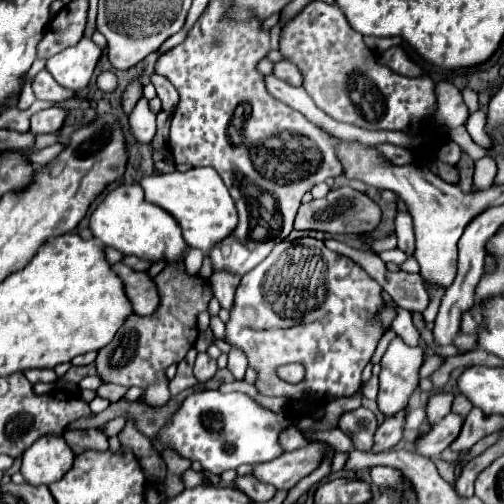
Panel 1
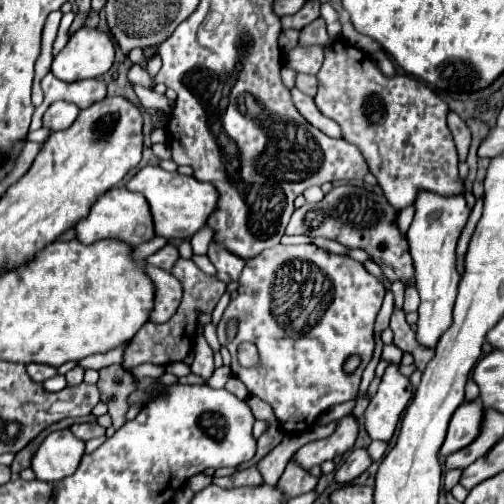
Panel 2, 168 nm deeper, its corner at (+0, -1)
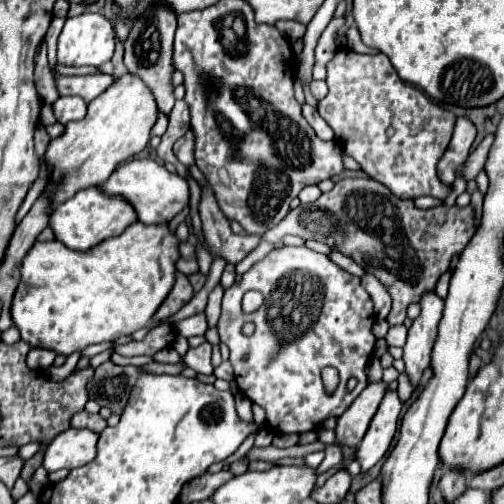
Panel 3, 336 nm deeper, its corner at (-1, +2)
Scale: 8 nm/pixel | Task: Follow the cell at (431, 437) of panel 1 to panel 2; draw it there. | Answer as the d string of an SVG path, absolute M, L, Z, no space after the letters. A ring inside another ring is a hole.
M472 401L472 403L462 403L448 425L448 433L444 439L444 445L440 447L440 455L450 455L466 445L470 445L478 431L480 431L480 421L482 421L482 403Z

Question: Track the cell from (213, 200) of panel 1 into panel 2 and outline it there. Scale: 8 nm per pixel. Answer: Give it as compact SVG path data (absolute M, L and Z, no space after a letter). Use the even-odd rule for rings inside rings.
M142 167L126 187L130 191L140 191L148 199L154 215L156 235L162 235L168 241L190 239L194 233L206 227L210 213L214 213L214 207L218 207L218 189L214 189L214 185L202 183L196 177L164 171L162 167Z

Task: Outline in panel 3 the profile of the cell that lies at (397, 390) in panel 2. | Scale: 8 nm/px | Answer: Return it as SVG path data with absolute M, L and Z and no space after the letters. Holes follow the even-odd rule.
M387 392L377 414L371 420L371 426L357 448L357 460L361 464L361 472L369 472L389 450L393 436L397 432L397 420L401 414L401 402L397 392Z

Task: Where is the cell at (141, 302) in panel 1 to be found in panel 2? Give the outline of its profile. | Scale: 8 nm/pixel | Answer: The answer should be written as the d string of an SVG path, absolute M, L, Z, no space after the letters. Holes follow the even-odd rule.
M148 265L146 269L148 277L154 283L154 307L150 311L150 321L154 323L166 323L178 309L180 299L182 299L182 287L180 281L172 277L172 273Z

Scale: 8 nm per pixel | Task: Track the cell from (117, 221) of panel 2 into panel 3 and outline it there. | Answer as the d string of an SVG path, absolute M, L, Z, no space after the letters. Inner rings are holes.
M93 186L93 188L79 190L73 198L59 204L51 214L49 226L51 226L53 234L55 234L55 238L59 242L63 242L67 248L85 252L91 246L95 246L95 244L111 238L111 236L121 234L135 220L137 220L135 210L123 198L105 196L103 192L99 192L99 188Z

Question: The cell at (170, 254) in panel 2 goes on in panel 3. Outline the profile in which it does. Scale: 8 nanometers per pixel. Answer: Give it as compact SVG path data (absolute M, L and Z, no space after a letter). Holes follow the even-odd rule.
M189 240L183 242L179 246L179 250L181 250L181 258L177 262L177 270L183 272L185 276L189 276L193 272L199 272L199 264L197 264L197 256L195 256L195 242L193 244Z

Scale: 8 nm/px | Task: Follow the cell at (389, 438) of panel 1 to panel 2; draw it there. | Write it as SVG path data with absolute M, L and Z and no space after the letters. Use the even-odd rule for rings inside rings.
M364 447L352 449L352 451L348 453L348 457L344 459L344 463L336 469L336 477L334 477L334 479L336 479L340 485L350 483L350 481L356 479L360 473L364 473L372 463L374 463L374 461L372 461L372 457L368 455L368 449L364 449Z

